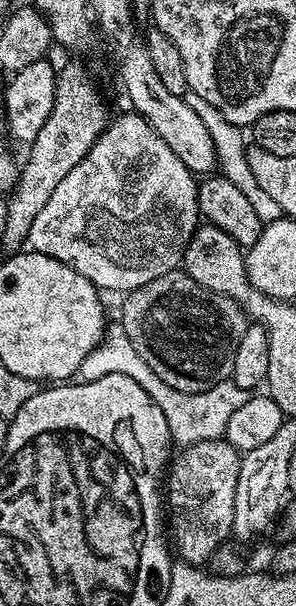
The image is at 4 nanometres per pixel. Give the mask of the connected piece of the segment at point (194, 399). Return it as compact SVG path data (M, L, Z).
M128 345L96 347L79 365L75 379L78 383L87 383L91 379L108 375L131 377L131 381L135 381L135 385L139 385L139 389L143 389L143 393L147 393L151 397L151 401L155 401L155 405L159 405L169 426L170 440L178 448L189 447L199 441L222 438L228 429L231 415L243 405L247 398L246 388L240 387L238 383L232 381L220 383L199 393L183 393L179 389L167 385L167 381L163 381L163 377L159 377L159 373L155 373L155 369L151 369L151 365L147 365L143 361L143 357L139 357L139 353L135 353L135 349Z

